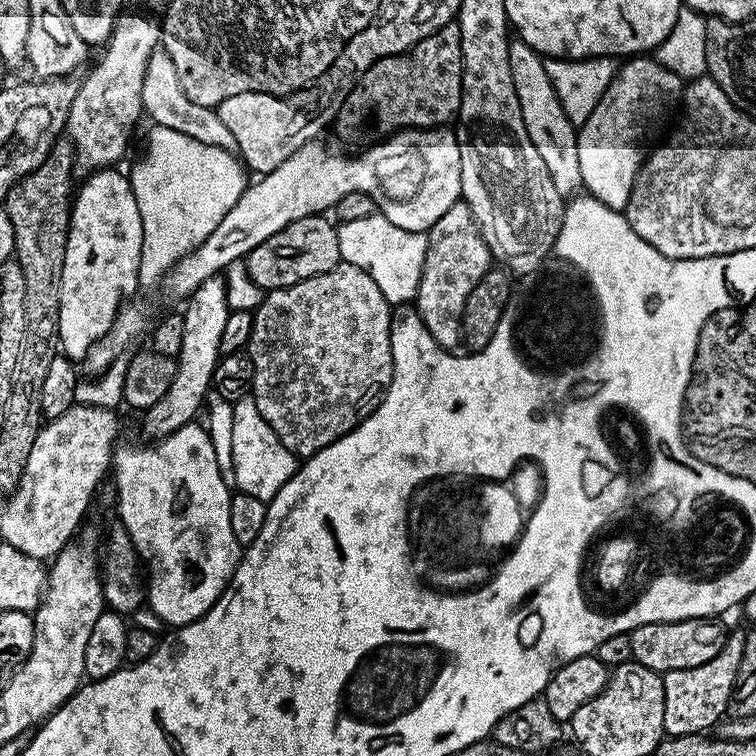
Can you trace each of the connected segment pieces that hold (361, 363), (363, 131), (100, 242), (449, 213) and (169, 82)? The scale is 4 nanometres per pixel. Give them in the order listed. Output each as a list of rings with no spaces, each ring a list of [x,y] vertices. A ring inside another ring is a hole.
[[[337,264],[334,270],[326,274],[318,274],[314,278],[306,278],[289,288],[273,288],[263,297],[260,305],[254,309],[254,319],[252,321],[252,336],[248,340],[246,349],[248,357],[254,362],[254,382],[252,383],[251,396],[258,406],[258,414],[266,418],[270,430],[278,434],[282,446],[290,450],[293,457],[307,458],[318,450],[330,446],[338,438],[342,438],[348,432],[355,430],[367,416],[372,413],[382,402],[386,390],[392,381],[392,347],[390,338],[376,324],[372,324],[372,296],[374,288],[371,278],[358,266]]]
[[[445,22],[434,34],[406,52],[382,58],[362,74],[336,115],[334,129],[344,144],[371,146],[409,128],[435,128],[455,121],[462,98],[462,42],[460,26]]]
[[[97,170],[91,173],[84,184],[84,189],[77,191],[74,196],[74,211],[68,217],[68,260],[62,262],[62,302],[60,303],[60,342],[63,355],[69,358],[83,358],[95,343],[111,333],[117,319],[118,309],[125,303],[124,292],[128,292],[140,279],[140,215],[138,202],[132,197],[132,181],[126,178],[120,170]]]
[[[462,198],[456,200],[454,206],[450,206],[450,210],[446,210],[446,214],[442,214],[442,218],[438,218],[427,233],[426,262],[418,282],[414,312],[434,342],[438,342],[441,348],[452,350],[462,340],[466,298],[470,298],[470,290],[474,290],[474,286],[478,286],[489,268],[493,267],[492,251],[482,238],[470,206]]]
[[[163,50],[156,51],[146,66],[142,102],[147,119],[149,116],[155,127],[178,130],[206,146],[218,146],[227,152],[236,152],[234,134],[230,134],[222,118],[218,118],[215,108],[198,106],[198,102],[190,102],[190,98],[186,98],[186,90],[182,90],[182,82],[178,82],[178,70],[174,70],[174,62],[170,62],[168,53]]]

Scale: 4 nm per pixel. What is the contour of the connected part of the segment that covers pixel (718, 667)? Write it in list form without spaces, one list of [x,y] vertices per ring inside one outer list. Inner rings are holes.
[[[733,627],[724,640],[722,650],[718,650],[718,654],[710,658],[710,662],[702,662],[702,666],[686,670],[663,673],[664,730],[669,737],[704,734],[712,730],[708,728],[715,729],[725,719],[735,680],[738,678],[739,666],[742,663],[746,636],[743,627],[736,629]]]

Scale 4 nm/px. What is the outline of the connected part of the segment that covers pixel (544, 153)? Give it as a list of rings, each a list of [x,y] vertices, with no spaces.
[[[513,39],[508,45],[510,50],[510,78],[514,78],[514,90],[518,94],[518,102],[522,106],[522,122],[526,126],[526,134],[530,142],[534,142],[534,150],[542,162],[546,162],[546,170],[550,170],[550,178],[554,178],[554,186],[561,196],[568,198],[579,193],[582,188],[582,170],[578,166],[577,125],[566,118],[566,110],[556,97],[554,86],[546,74],[545,57],[535,52],[525,40]]]

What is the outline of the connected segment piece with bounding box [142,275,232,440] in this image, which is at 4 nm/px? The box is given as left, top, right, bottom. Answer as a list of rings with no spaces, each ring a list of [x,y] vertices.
[[[221,275],[212,276],[202,282],[198,290],[187,297],[185,304],[185,333],[182,334],[182,347],[176,357],[175,378],[163,398],[143,413],[142,432],[149,440],[164,439],[176,433],[196,418],[199,408],[201,411],[209,395],[213,372],[220,357],[223,327],[226,326],[226,318],[232,311],[227,302],[225,279]]]

